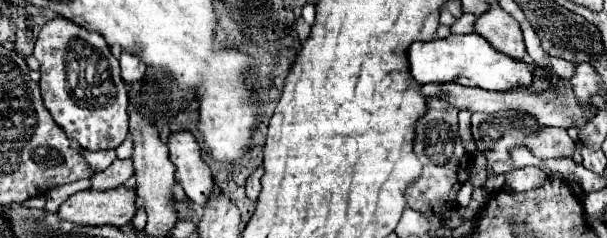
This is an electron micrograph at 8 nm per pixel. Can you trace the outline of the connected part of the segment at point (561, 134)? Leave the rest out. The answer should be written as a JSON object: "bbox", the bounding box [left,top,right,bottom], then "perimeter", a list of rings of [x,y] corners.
{"bbox":[526,127,576,159],"perimeter":[[[544,127],[542,131],[538,131],[538,135],[532,135],[526,145],[540,159],[574,157],[576,151],[576,141],[566,129],[558,127]]]}

